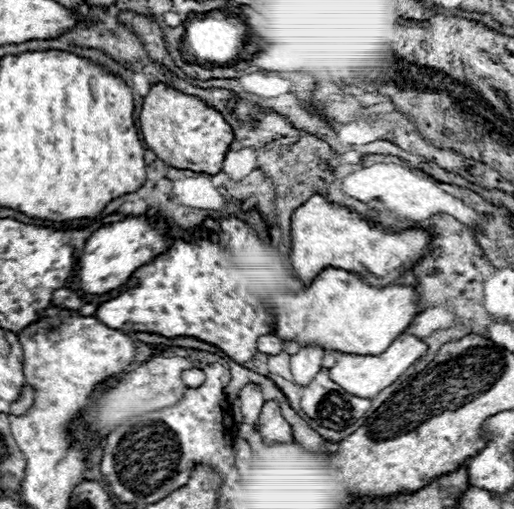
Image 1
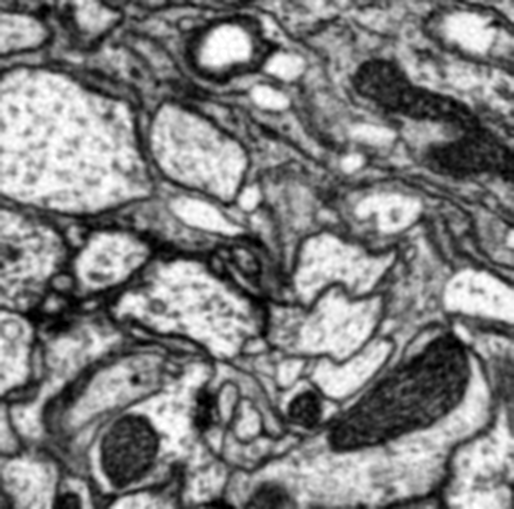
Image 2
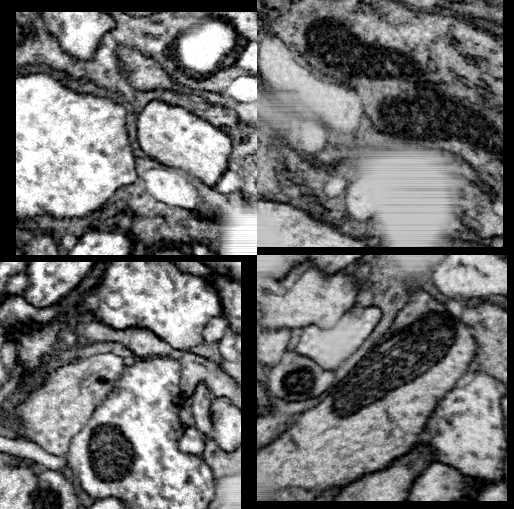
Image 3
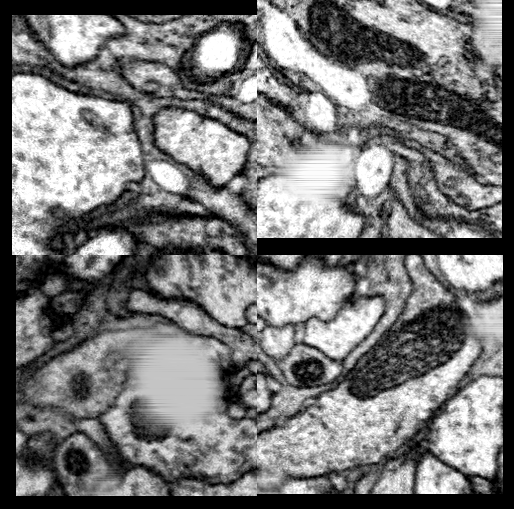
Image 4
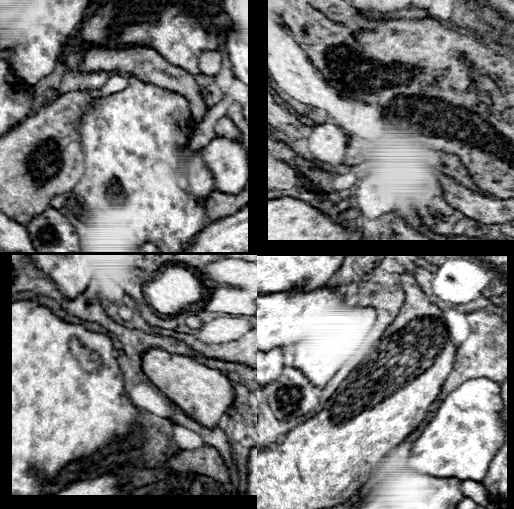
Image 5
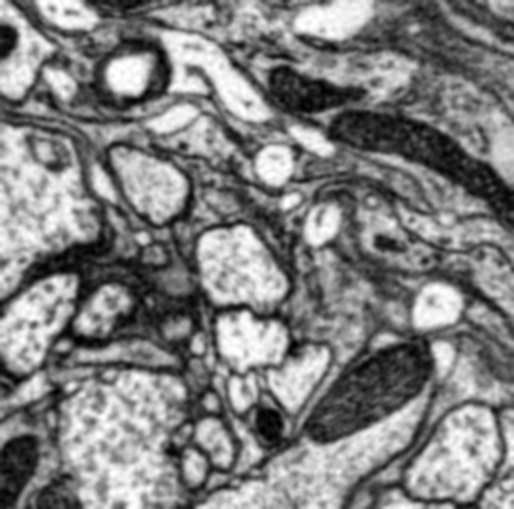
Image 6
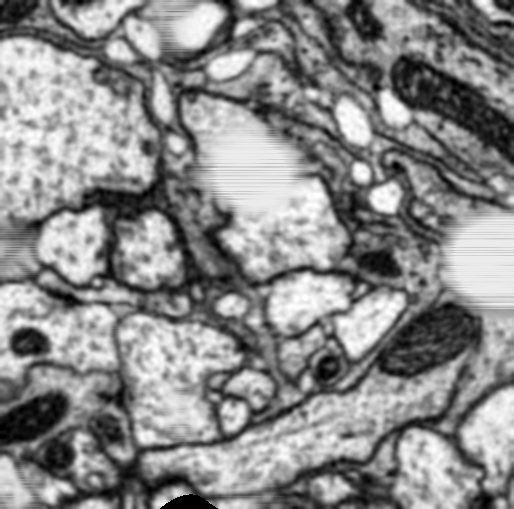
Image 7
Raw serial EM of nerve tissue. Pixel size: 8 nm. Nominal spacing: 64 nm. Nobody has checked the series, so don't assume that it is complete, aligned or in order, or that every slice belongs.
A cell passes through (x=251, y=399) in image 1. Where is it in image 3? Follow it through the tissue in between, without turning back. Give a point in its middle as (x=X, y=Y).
(x=202, y=406)

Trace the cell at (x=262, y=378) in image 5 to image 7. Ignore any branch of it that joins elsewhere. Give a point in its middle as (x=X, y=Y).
(x=295, y=353)

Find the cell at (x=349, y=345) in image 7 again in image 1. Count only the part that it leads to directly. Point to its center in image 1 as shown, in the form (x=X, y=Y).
(x=366, y=376)

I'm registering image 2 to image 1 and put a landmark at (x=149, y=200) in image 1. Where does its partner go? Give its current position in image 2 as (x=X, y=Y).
(x=150, y=210)

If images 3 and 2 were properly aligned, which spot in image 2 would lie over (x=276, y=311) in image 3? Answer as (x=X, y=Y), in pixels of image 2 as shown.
(x=297, y=348)

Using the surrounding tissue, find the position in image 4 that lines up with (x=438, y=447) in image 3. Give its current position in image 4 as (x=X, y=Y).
(x=438, y=442)

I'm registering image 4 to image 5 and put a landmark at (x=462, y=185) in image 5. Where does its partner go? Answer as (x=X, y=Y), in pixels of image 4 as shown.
(x=446, y=168)

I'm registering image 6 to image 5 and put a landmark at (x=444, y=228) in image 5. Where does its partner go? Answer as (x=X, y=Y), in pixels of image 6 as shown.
(x=400, y=257)

